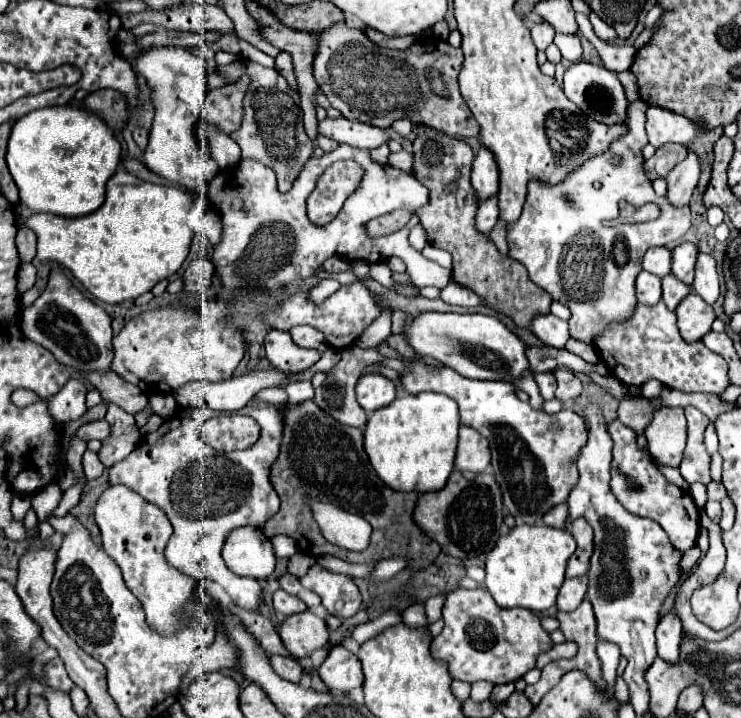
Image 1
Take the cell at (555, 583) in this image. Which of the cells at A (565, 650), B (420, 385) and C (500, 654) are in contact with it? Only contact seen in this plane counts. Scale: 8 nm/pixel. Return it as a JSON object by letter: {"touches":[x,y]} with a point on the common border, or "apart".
{"A":"apart","B":{"touches":[529,523]},"C":{"touches":[509,607]}}

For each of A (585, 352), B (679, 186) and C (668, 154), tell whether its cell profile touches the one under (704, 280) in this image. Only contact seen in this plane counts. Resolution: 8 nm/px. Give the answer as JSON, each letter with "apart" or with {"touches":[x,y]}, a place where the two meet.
{"A":"apart","B":"apart","C":"apart"}

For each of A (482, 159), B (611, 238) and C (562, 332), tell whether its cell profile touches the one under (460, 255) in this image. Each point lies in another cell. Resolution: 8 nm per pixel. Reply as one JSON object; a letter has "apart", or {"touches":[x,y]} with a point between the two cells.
{"A":{"touches":[470,180]},"B":{"touches":[530,277]},"C":{"touches":[536,316]}}

